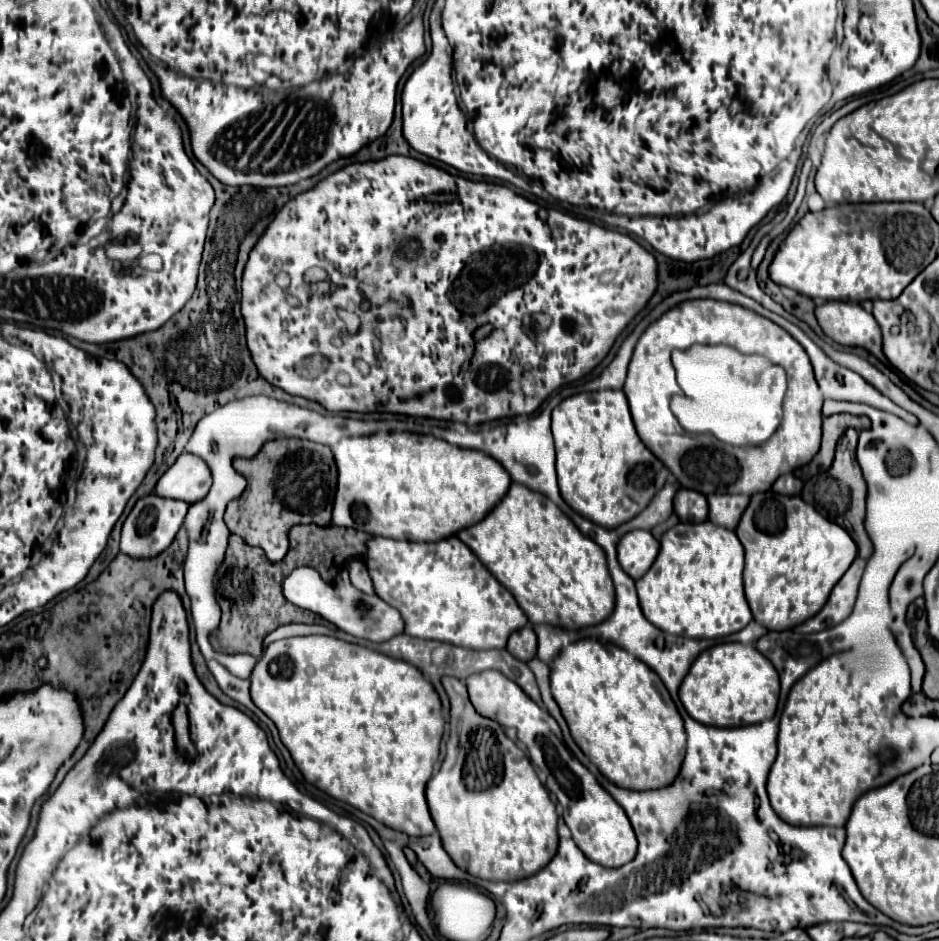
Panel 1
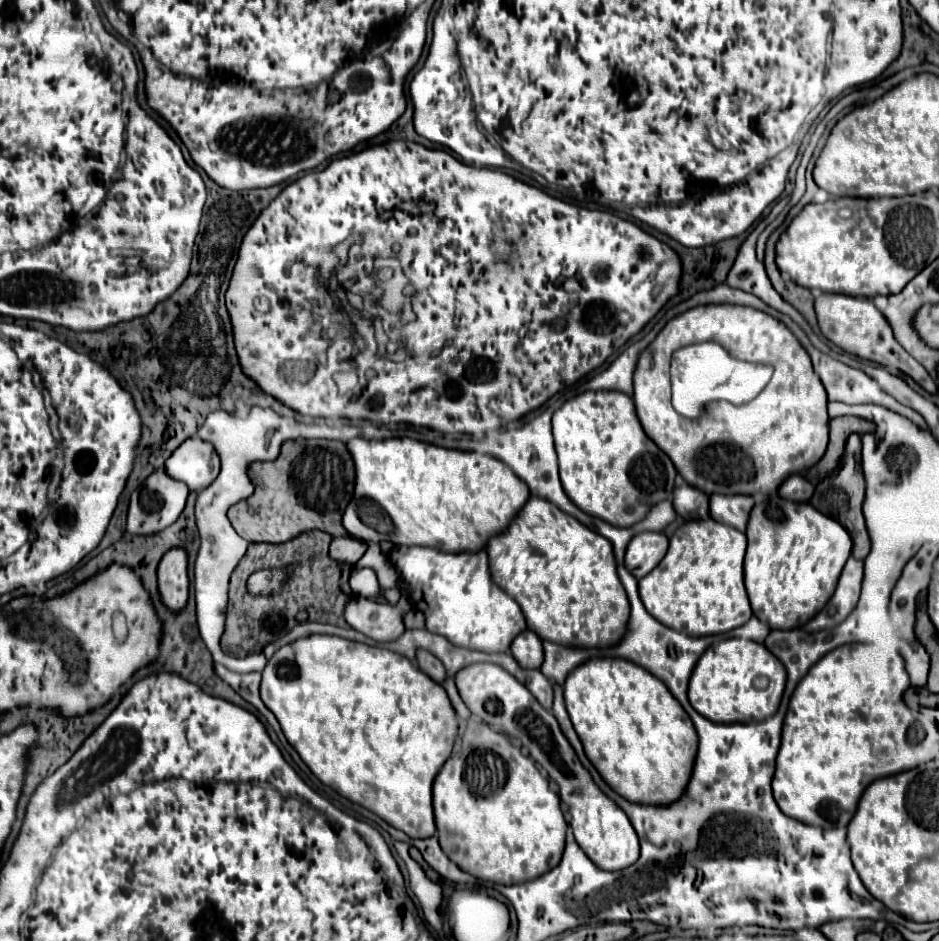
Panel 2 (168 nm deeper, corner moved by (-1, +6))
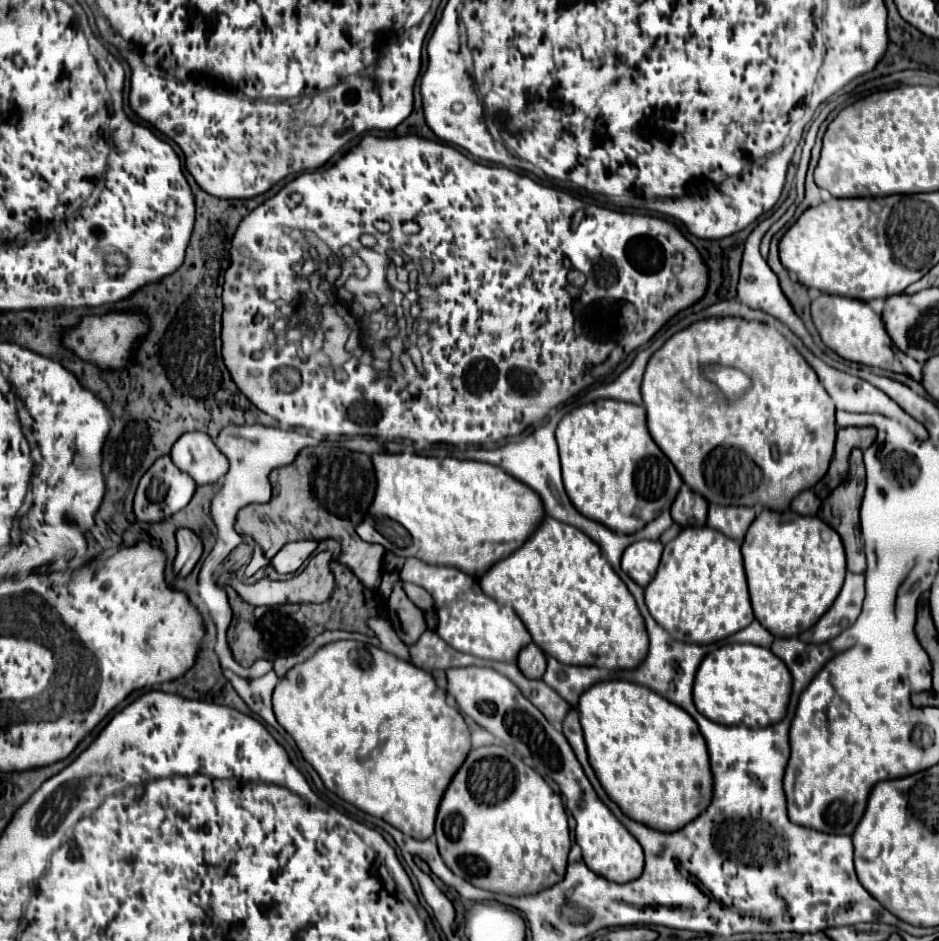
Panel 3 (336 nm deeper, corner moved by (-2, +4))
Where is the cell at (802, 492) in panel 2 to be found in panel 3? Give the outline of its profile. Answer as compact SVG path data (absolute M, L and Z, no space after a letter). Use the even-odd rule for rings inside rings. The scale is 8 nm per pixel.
M804 490L802 494L798 494L794 498L790 508L802 516L816 516L816 512L820 508L820 500L816 498L816 494L812 490Z

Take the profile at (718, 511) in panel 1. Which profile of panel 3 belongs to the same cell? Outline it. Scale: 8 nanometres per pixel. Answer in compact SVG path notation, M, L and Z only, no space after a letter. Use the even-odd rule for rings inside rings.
M710 506L708 526L726 534L728 538L742 542L748 526L754 520L754 510L746 506Z

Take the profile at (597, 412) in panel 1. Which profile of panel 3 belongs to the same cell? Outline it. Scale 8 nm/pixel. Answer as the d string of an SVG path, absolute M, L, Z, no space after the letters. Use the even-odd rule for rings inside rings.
M596 400L574 408L566 414L558 428L556 440L560 448L562 462L562 478L568 498L576 506L580 514L586 518L604 524L606 528L618 534L634 534L642 530L648 522L658 518L664 510L668 510L682 486L682 478L672 466L672 462L664 456L664 452L652 440L646 428L646 410L644 406L618 402L618 400Z

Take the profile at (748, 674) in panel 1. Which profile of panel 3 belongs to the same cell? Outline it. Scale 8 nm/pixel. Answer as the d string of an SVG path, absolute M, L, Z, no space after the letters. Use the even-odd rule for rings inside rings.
M726 644L702 660L694 682L694 704L706 718L718 724L766 728L784 718L790 692L792 676L786 664L768 648L754 644Z

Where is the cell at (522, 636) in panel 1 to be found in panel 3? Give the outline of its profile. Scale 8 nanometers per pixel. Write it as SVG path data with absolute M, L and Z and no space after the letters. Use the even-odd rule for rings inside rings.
M528 644L526 650L522 650L518 656L518 668L522 670L522 674L526 678L538 678L540 680L546 672L546 654L538 646Z

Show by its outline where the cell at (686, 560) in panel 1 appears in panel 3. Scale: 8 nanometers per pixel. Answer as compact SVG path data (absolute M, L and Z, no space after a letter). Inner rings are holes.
M708 526L684 528L664 546L660 568L646 586L646 606L674 638L712 644L746 628L752 620L740 544Z

